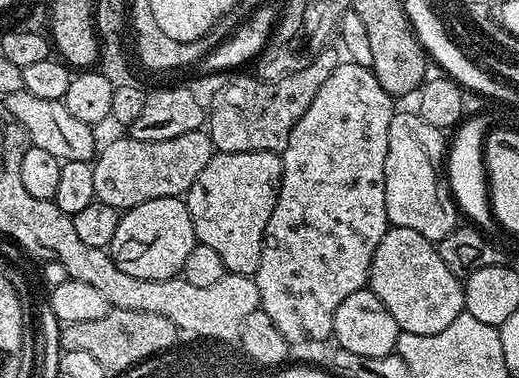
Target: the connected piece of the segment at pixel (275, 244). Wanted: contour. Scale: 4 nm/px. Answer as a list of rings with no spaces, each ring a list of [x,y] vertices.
[[[351,60],[339,63],[335,67],[335,71],[331,71],[331,75],[327,75],[327,83],[323,83],[323,87],[319,87],[319,91],[315,95],[315,99],[311,99],[311,107],[307,107],[307,111],[303,111],[303,119],[299,119],[299,123],[295,123],[295,127],[291,131],[291,135],[287,139],[287,147],[280,154],[281,159],[281,193],[277,196],[275,203],[275,211],[271,211],[271,219],[267,223],[267,231],[263,239],[263,247],[261,248],[261,258],[259,259],[259,267],[255,274],[255,280],[259,287],[259,299],[261,300],[260,309],[267,315],[271,315],[271,320],[275,322],[275,327],[279,327],[279,331],[283,331],[283,335],[290,343],[297,341],[329,341],[333,336],[333,324],[335,323],[335,311],[339,311],[339,303],[343,303],[343,299],[347,299],[347,295],[355,295],[355,291],[366,288],[369,279],[369,268],[371,267],[371,259],[375,255],[375,247],[379,247],[379,239],[383,239],[383,235],[390,229],[390,223],[387,219],[387,199],[385,198],[385,164],[387,163],[387,139],[391,131],[391,119],[395,112],[394,98],[390,97],[387,91],[383,91],[383,87],[379,83],[379,79],[373,74],[372,68],[367,65],[356,65]]]

